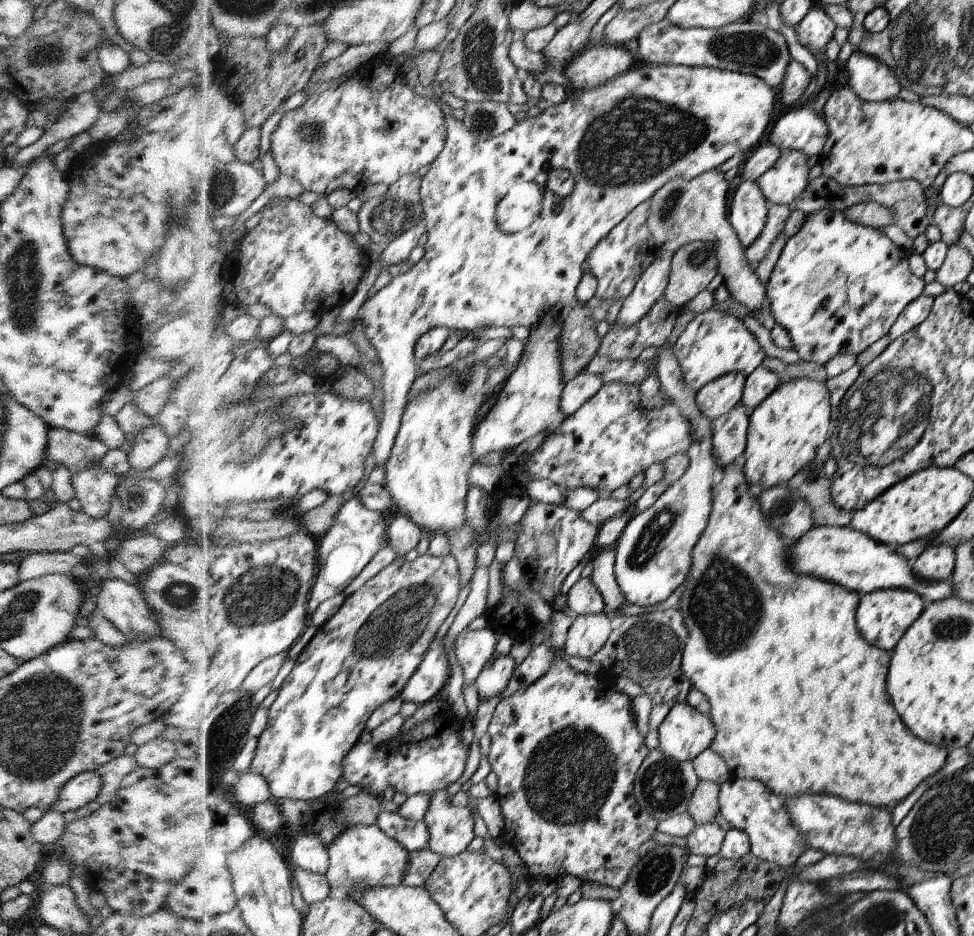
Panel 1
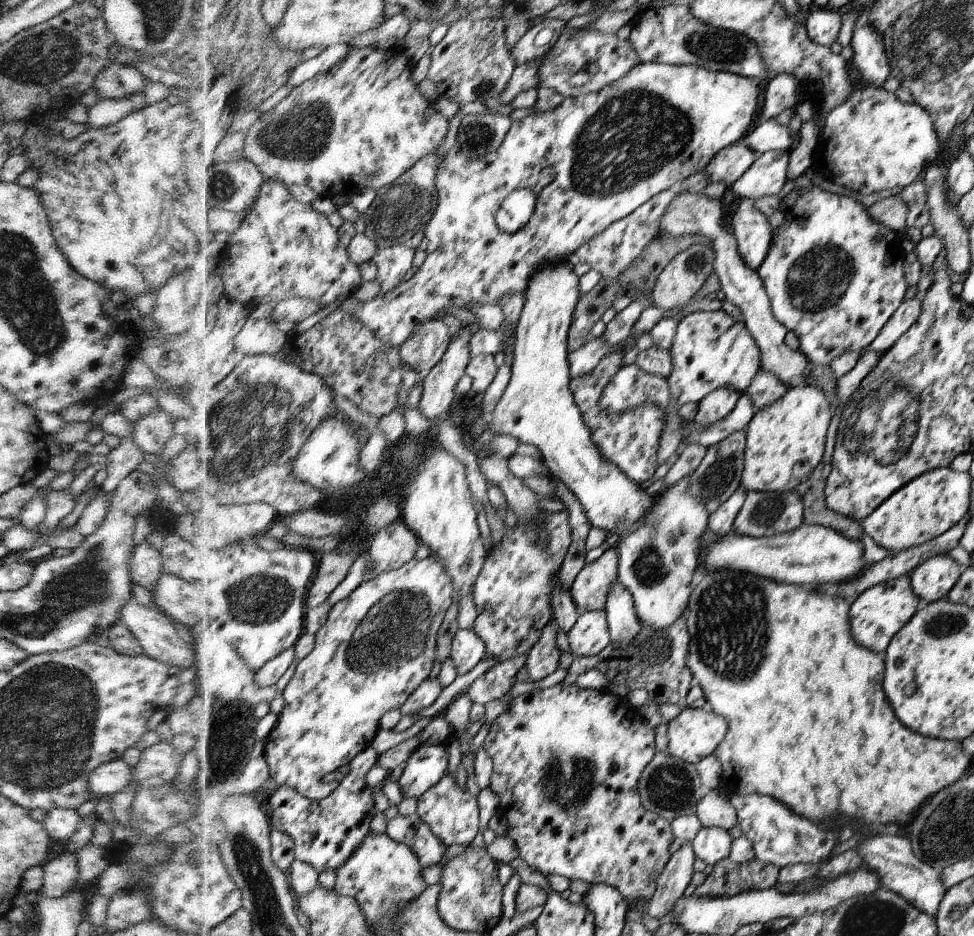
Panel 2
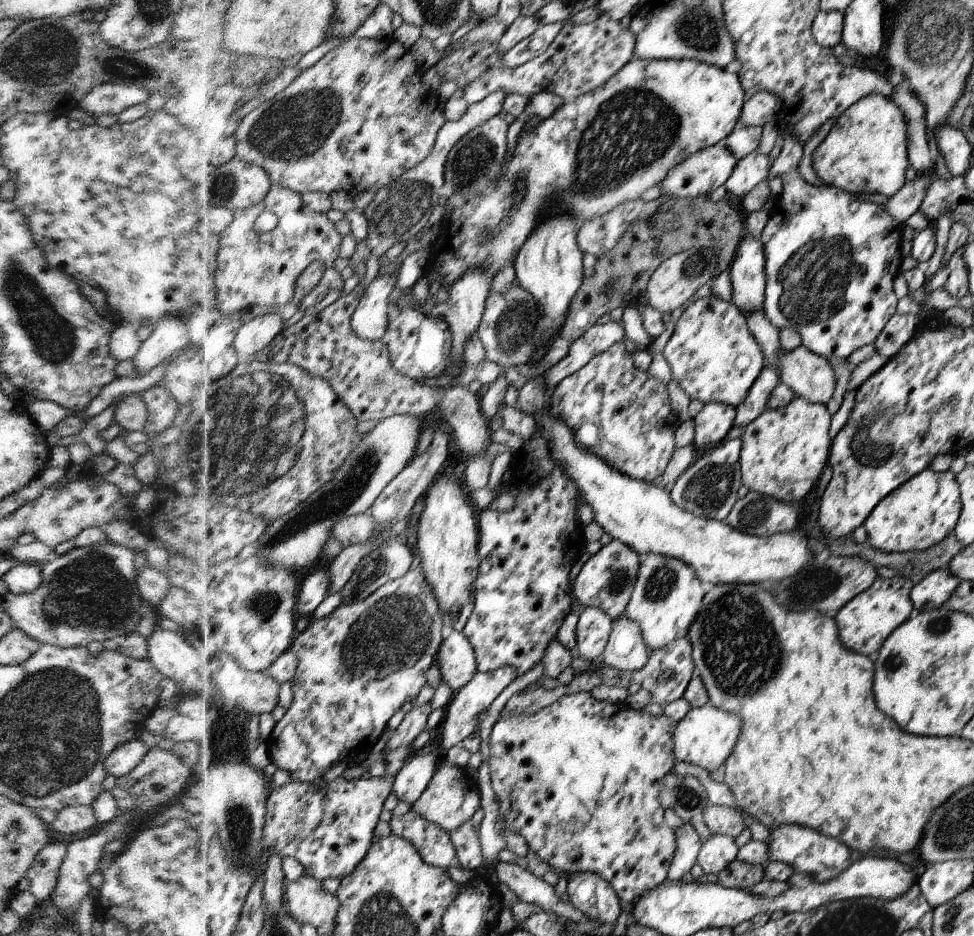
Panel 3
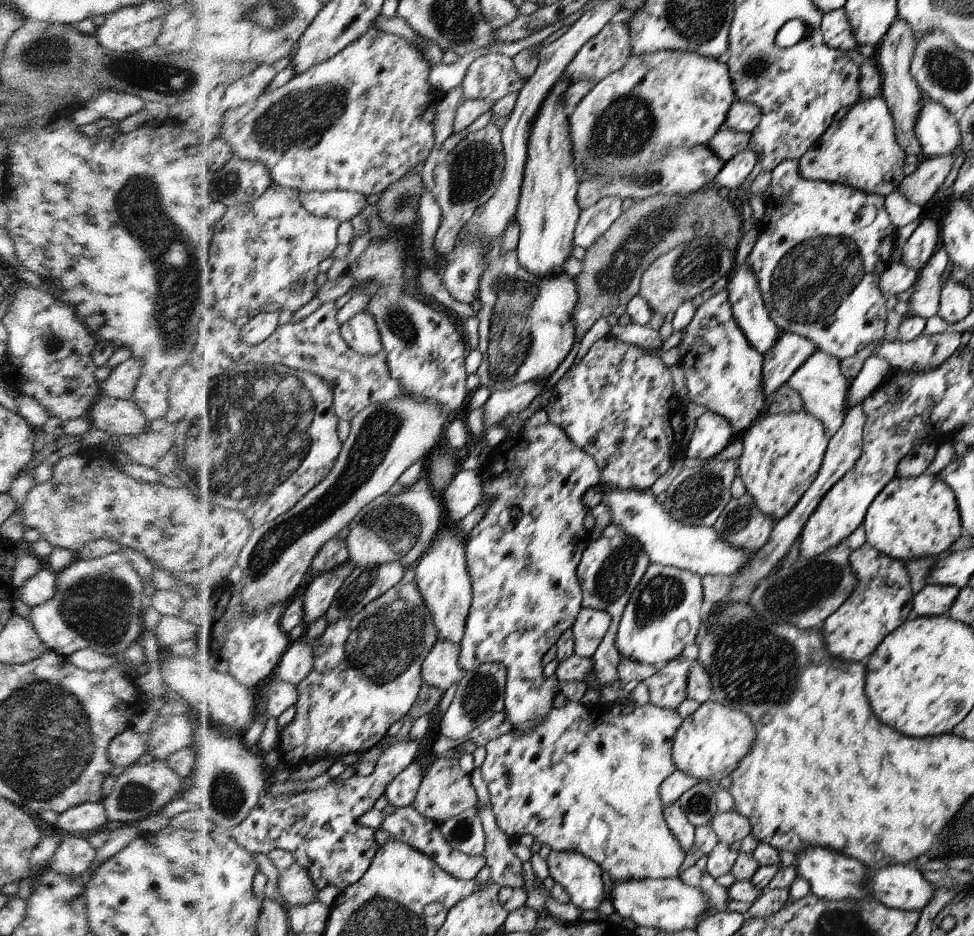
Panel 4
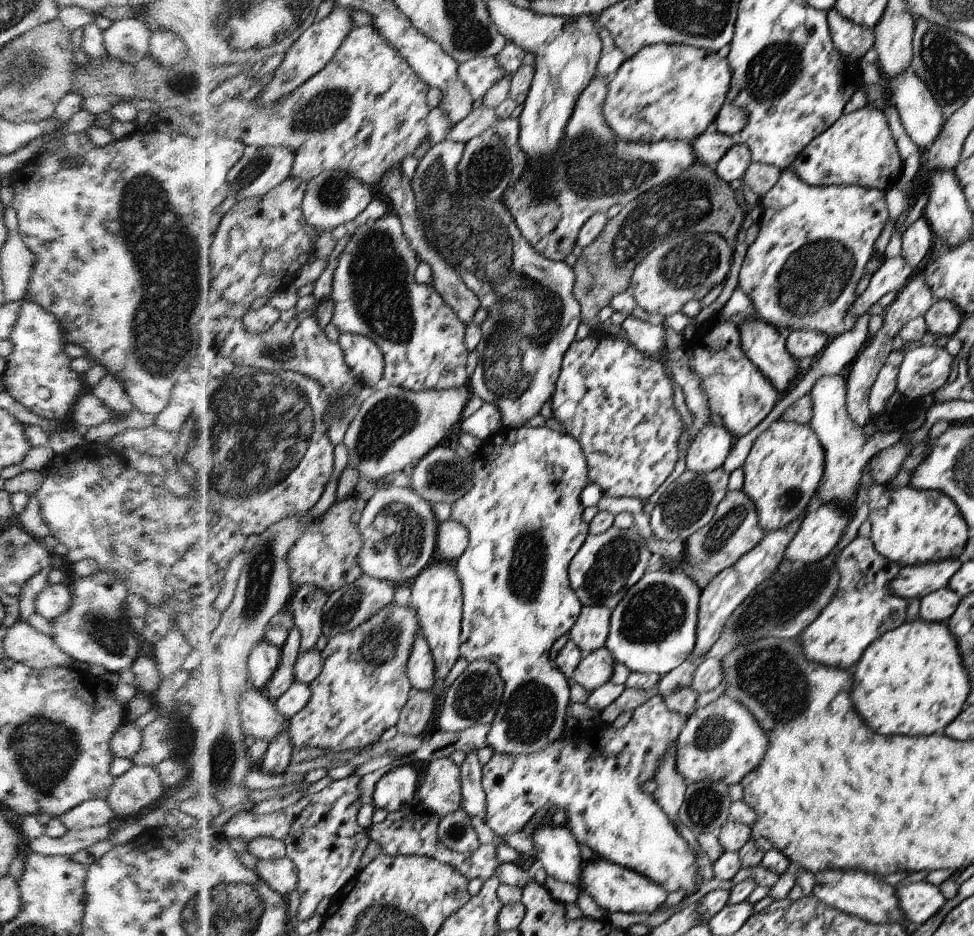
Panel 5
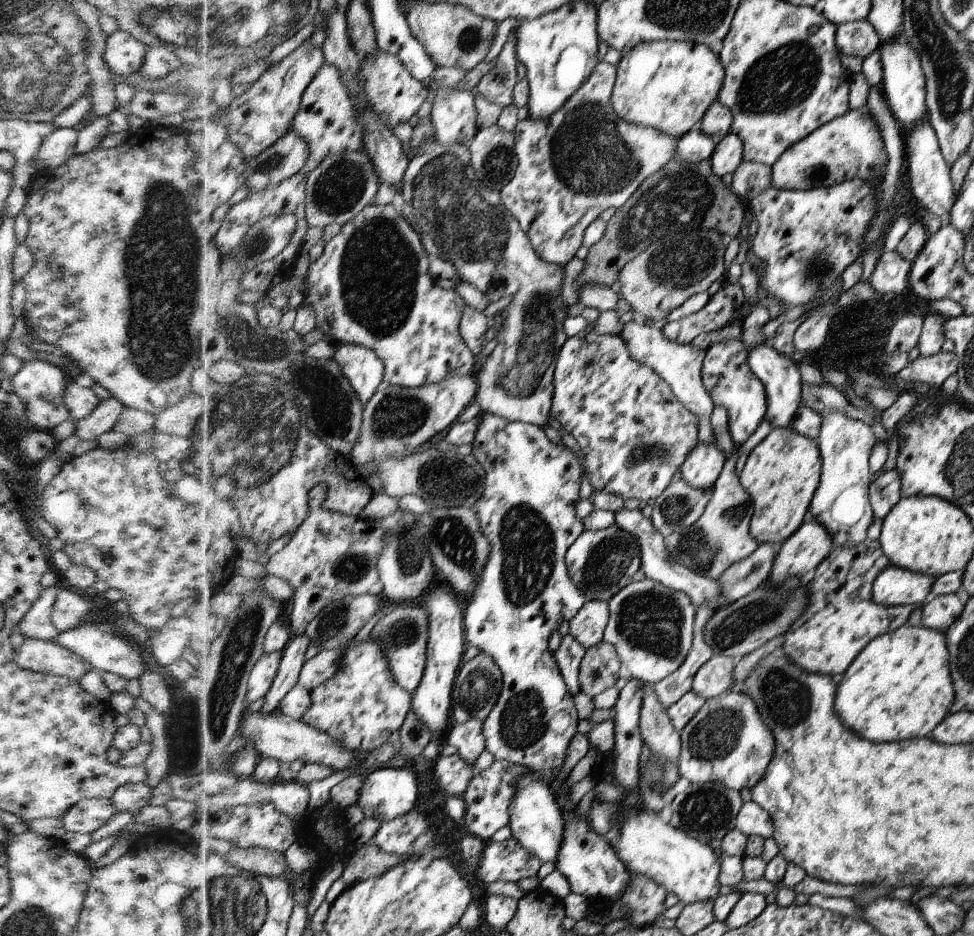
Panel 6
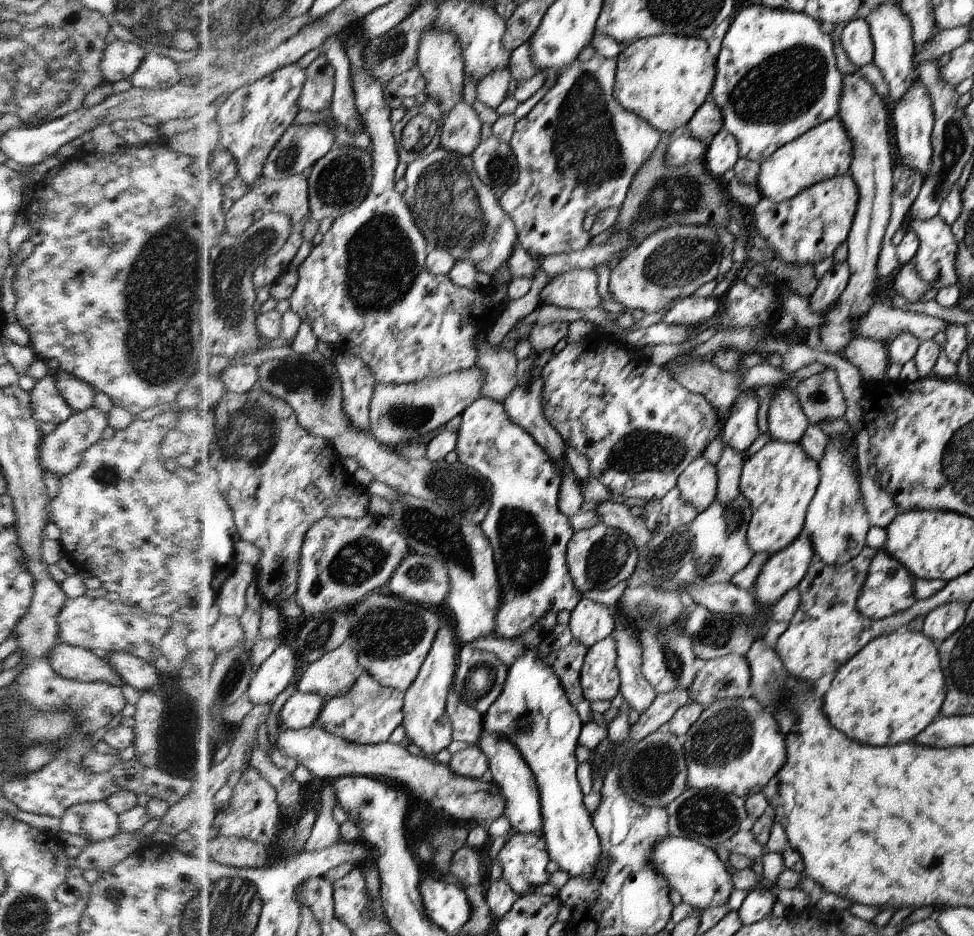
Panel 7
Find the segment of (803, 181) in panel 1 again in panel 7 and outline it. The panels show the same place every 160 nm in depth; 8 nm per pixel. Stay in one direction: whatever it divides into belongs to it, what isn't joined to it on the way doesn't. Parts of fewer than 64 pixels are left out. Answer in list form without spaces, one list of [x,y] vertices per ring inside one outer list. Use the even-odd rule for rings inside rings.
[[[721,128],[711,143],[707,146],[705,159],[708,172],[716,179],[721,180],[724,172],[732,170],[739,155],[739,143],[727,130]]]

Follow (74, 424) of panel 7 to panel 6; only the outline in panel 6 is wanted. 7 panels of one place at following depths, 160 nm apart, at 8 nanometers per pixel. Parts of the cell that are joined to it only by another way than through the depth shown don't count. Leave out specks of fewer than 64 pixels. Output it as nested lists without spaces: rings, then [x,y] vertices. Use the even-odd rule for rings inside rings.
[[[110,397],[100,404],[83,419],[75,422],[75,434],[80,440],[99,439],[104,432],[113,430],[121,410],[125,406],[116,398]]]

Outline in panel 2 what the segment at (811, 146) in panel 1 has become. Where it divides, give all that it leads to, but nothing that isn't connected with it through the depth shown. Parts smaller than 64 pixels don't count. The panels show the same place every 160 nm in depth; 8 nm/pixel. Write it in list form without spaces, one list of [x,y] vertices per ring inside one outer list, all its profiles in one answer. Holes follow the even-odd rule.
[[[776,119],[760,120],[741,142],[761,155],[766,151],[790,151],[799,143],[799,134],[790,136],[788,127],[781,126]]]

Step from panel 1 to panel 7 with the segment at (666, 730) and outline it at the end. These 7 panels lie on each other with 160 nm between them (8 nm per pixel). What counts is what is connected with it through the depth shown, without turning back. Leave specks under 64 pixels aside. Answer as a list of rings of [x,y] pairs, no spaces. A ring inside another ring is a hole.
[[[747,695],[739,699],[713,702],[709,707],[705,707],[699,720],[685,734],[683,746],[686,750],[688,786],[700,790],[708,788],[721,790],[743,799],[758,794],[777,776],[778,770],[787,762],[787,744],[784,740],[786,740],[785,734],[782,734],[775,715],[762,707],[754,697]]]

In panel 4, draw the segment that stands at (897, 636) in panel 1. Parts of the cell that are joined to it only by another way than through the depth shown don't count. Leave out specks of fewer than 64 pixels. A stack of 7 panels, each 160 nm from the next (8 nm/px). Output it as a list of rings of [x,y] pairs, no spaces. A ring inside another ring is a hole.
[[[868,543],[851,552],[850,563],[859,584],[844,604],[823,622],[820,630],[831,656],[862,663],[890,633],[908,620],[910,612],[913,612],[912,590],[910,576],[902,561],[892,560]]]

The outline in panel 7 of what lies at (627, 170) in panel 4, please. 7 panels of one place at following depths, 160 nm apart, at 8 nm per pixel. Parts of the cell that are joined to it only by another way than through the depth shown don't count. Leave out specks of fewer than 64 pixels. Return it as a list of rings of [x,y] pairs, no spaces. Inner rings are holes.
[[[659,34],[655,37],[644,37],[631,42],[617,56],[618,68],[615,72],[614,95],[620,106],[647,120],[656,130],[674,132],[680,126],[686,127],[688,121],[695,116],[712,90],[714,74],[714,58],[708,54],[708,44],[700,37],[688,35]]]

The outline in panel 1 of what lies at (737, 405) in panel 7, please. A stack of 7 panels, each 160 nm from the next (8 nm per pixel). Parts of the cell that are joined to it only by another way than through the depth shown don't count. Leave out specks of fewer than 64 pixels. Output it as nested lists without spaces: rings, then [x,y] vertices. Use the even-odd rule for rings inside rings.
[[[712,309],[697,314],[688,323],[675,340],[673,351],[681,368],[683,381],[696,394],[712,381],[730,373],[750,377],[766,358],[756,336],[746,329],[742,319]]]

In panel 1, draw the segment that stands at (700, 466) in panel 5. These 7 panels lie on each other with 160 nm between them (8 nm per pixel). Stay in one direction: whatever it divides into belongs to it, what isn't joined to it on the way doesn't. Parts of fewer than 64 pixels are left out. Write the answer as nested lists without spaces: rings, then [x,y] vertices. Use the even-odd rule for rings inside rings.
[[[730,373],[712,381],[697,392],[696,406],[707,419],[714,422],[741,403],[745,378],[743,374]]]

